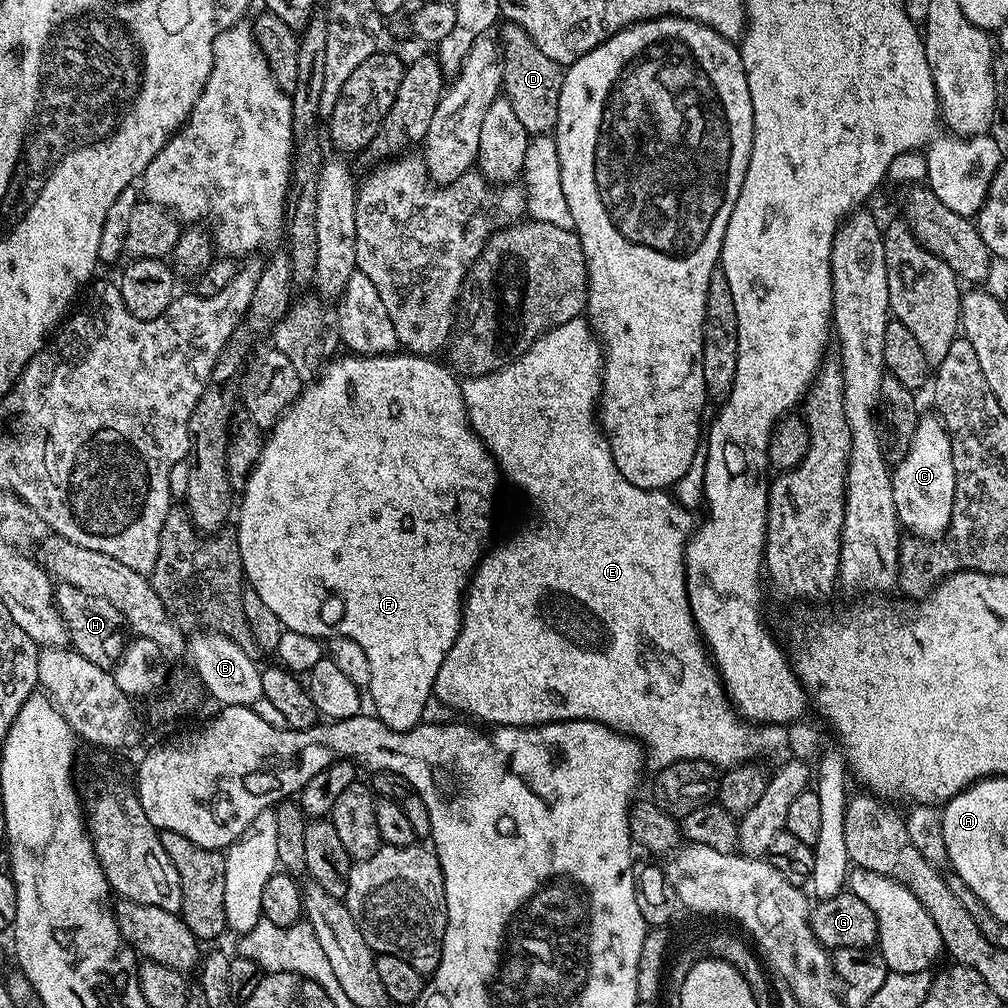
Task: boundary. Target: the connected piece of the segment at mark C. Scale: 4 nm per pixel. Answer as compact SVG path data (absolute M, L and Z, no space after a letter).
M921 415L918 430L914 430L914 439L910 441L910 450L906 450L906 458L891 469L894 506L900 527L913 537L921 538L942 537L951 522L955 498L956 476L951 438L940 416L931 415Z

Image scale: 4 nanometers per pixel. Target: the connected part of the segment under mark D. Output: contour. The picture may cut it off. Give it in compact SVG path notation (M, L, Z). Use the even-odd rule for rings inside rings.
M504 22L499 25L499 32L500 56L504 59L502 88L506 98L514 106L514 114L518 114L518 122L526 126L529 137L555 133L558 122L558 98L562 94L565 69L550 58L546 58L546 54L542 54L542 50L534 46L530 34L526 34L522 26Z

